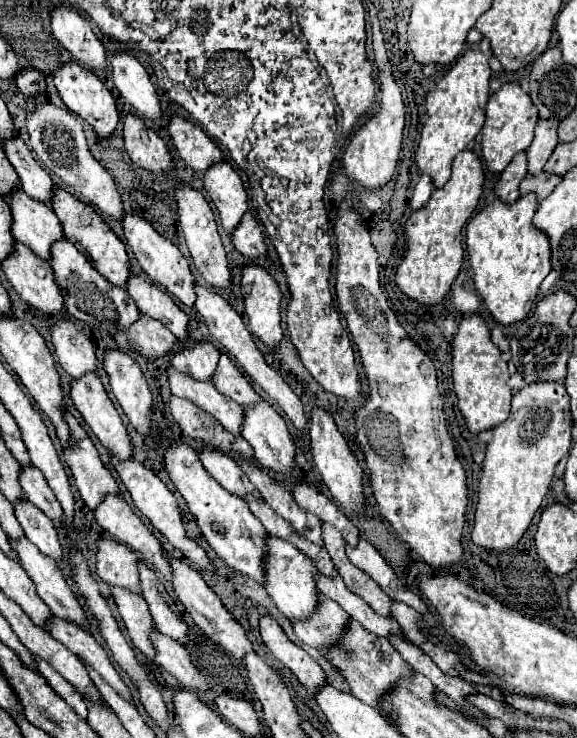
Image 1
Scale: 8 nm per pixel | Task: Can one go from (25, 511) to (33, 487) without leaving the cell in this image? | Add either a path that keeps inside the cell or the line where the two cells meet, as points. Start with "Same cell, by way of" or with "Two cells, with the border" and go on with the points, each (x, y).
Two cells, with the border (24, 497), (27, 497), (33, 504), (35, 504), (35, 506), (37, 506), (37, 508), (39, 508), (39, 510), (42, 510), (57, 526), (59, 526)

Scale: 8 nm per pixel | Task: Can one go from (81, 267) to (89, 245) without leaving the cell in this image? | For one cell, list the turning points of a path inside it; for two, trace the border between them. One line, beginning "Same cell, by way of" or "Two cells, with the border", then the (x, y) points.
Two cells, with the border (64, 238), (76, 244), (77, 250), (84, 254), (89, 259), (89, 262), (94, 264), (97, 272), (105, 276), (111, 284), (124, 287)

